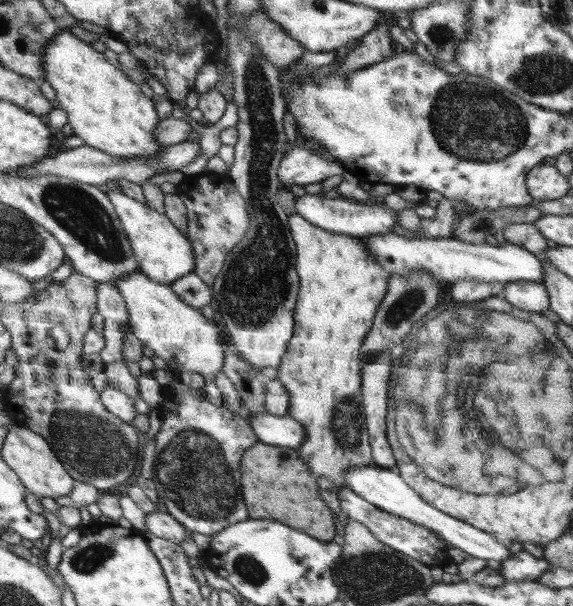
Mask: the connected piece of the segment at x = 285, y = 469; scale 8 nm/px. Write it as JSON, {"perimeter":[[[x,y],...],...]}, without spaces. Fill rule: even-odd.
{"perimeter":[[[260,441],[252,446],[252,450],[248,449],[248,454],[244,453],[244,498],[248,498],[248,510],[252,510],[250,518],[276,518],[319,540],[335,540],[336,516],[326,506],[316,480],[308,474],[298,456],[298,449]]]}

